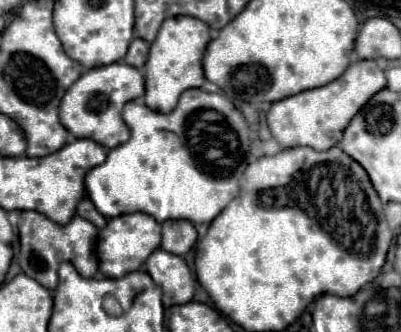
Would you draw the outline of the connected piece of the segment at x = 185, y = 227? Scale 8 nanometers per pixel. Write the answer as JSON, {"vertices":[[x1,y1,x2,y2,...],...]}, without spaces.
{"vertices":[[165,221,161,249,177,255,185,255,197,241,197,231,191,221]]}

